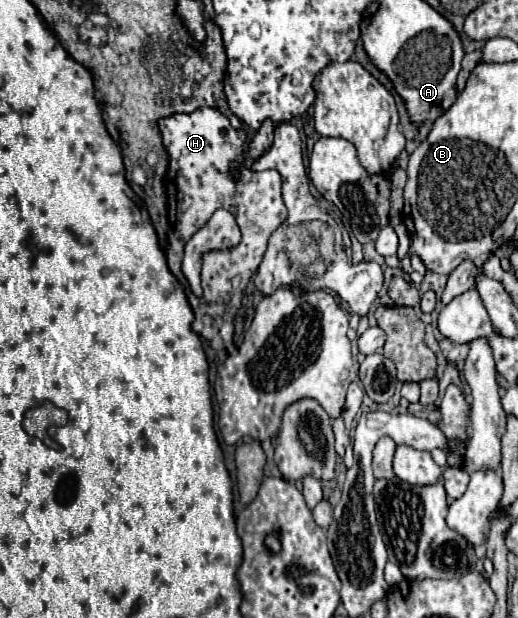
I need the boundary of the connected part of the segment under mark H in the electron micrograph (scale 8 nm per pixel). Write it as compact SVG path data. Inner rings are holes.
M203 107L193 113L177 113L165 119L159 119L159 129L163 135L163 145L169 155L169 167L163 177L165 193L167 193L167 209L169 209L169 233L167 233L167 263L171 273L179 279L179 283L189 289L185 275L181 273L183 247L201 227L209 221L209 217L219 209L229 209L239 223L241 243L231 249L215 249L203 255L201 267L201 287L203 295L193 297L187 291L191 301L195 321L193 331L209 341L213 349L225 349L225 341L221 337L221 327L231 321L233 313L241 307L243 291L257 271L263 253L267 249L269 235L287 219L287 207L281 199L281 175L275 169L269 171L251 171L245 167L245 131L233 129L229 119L213 107ZM233 171L239 171L239 177L233 177Z

